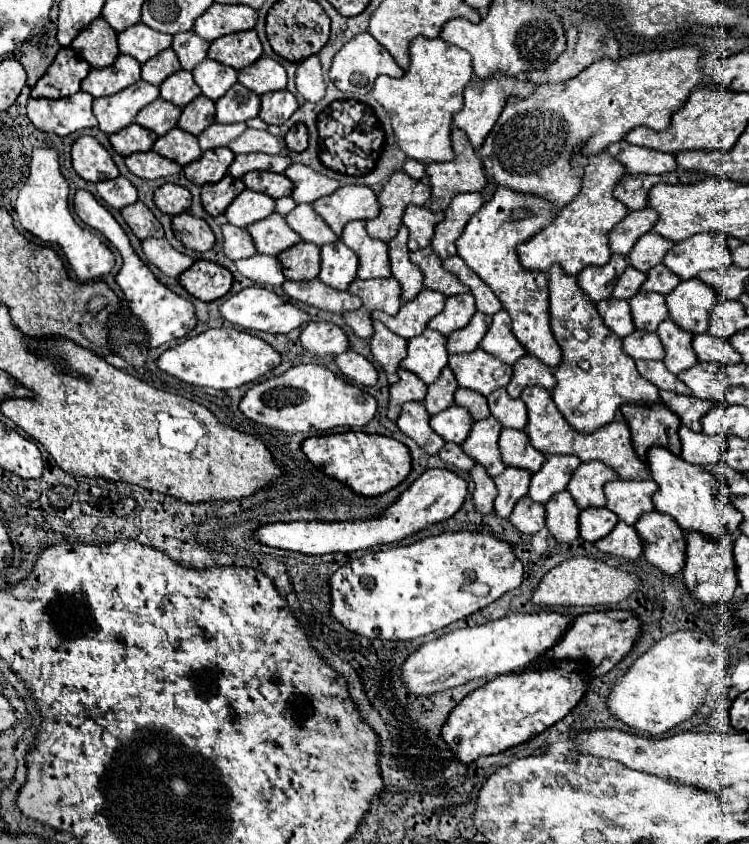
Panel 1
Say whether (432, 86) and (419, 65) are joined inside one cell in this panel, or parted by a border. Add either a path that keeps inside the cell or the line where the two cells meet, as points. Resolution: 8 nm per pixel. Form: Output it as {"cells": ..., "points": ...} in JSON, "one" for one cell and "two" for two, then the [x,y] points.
{"cells":"one","points":[[425,70]]}

